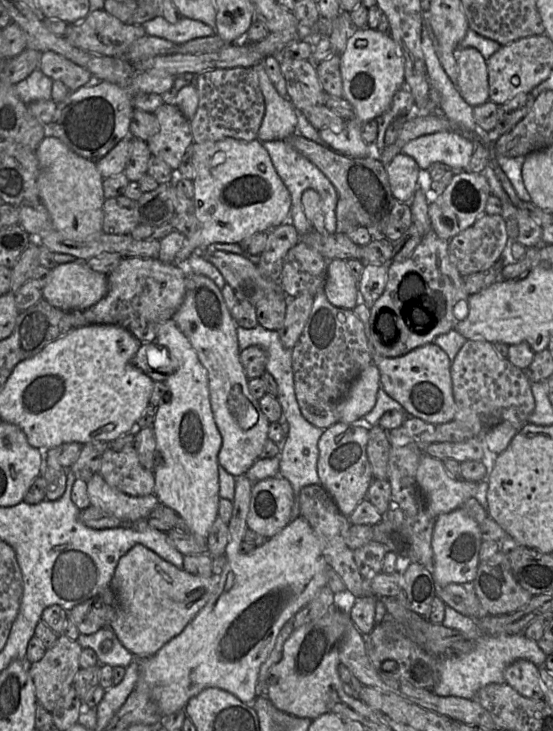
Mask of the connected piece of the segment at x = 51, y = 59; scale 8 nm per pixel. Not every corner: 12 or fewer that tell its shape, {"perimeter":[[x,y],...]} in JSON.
{"perimeter":[[52,51],[38,69],[70,92],[92,77],[85,68]]}

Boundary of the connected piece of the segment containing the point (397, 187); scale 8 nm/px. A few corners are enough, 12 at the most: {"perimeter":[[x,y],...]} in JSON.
{"perimeter":[[400,153],[386,167],[394,197],[411,207],[420,168]]}

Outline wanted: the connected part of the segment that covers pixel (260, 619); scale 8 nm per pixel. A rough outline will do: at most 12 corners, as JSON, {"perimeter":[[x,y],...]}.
{"perimeter":[[236,477],[227,560],[179,635],[141,662],[163,715],[209,687],[243,703],[282,627],[327,585],[302,516],[240,553]]}

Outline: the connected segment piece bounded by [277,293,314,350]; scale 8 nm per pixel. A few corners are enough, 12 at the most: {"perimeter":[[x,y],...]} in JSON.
{"perimeter":[[314,296],[289,298],[284,323],[277,331],[285,348],[298,342]]}

